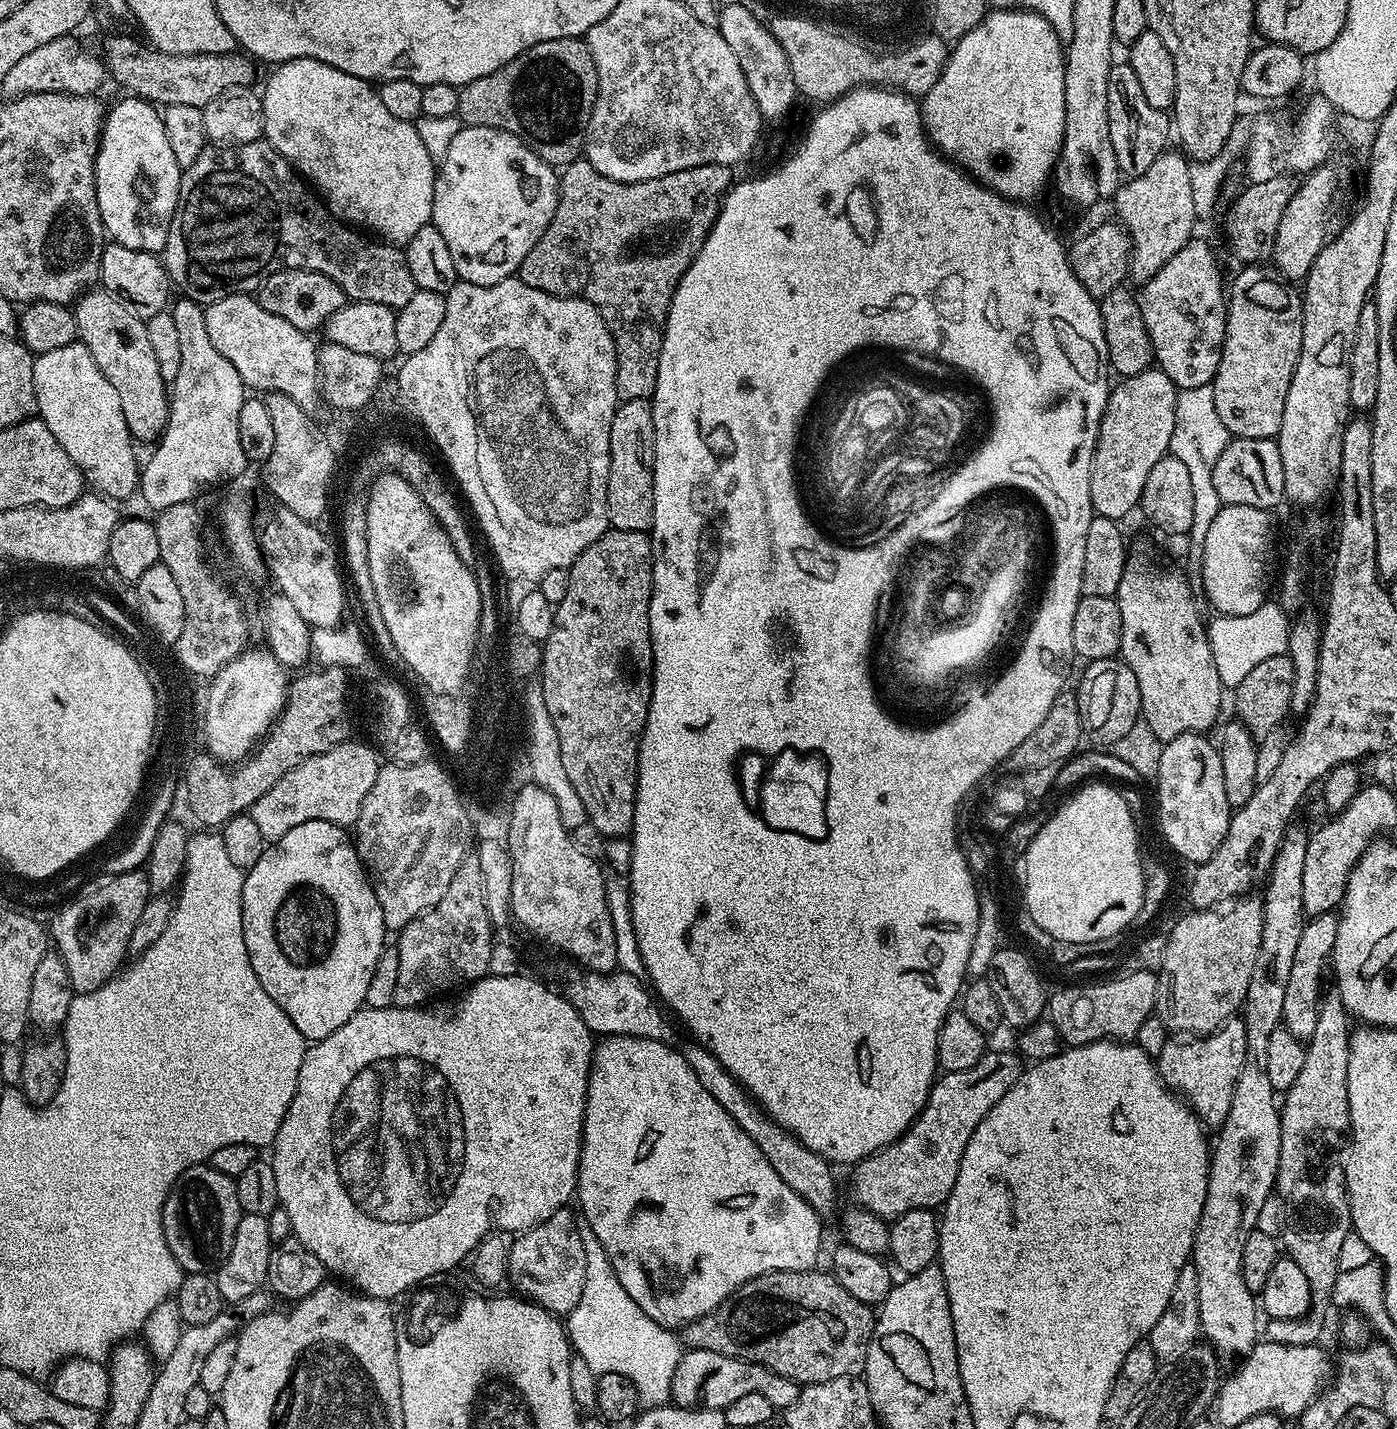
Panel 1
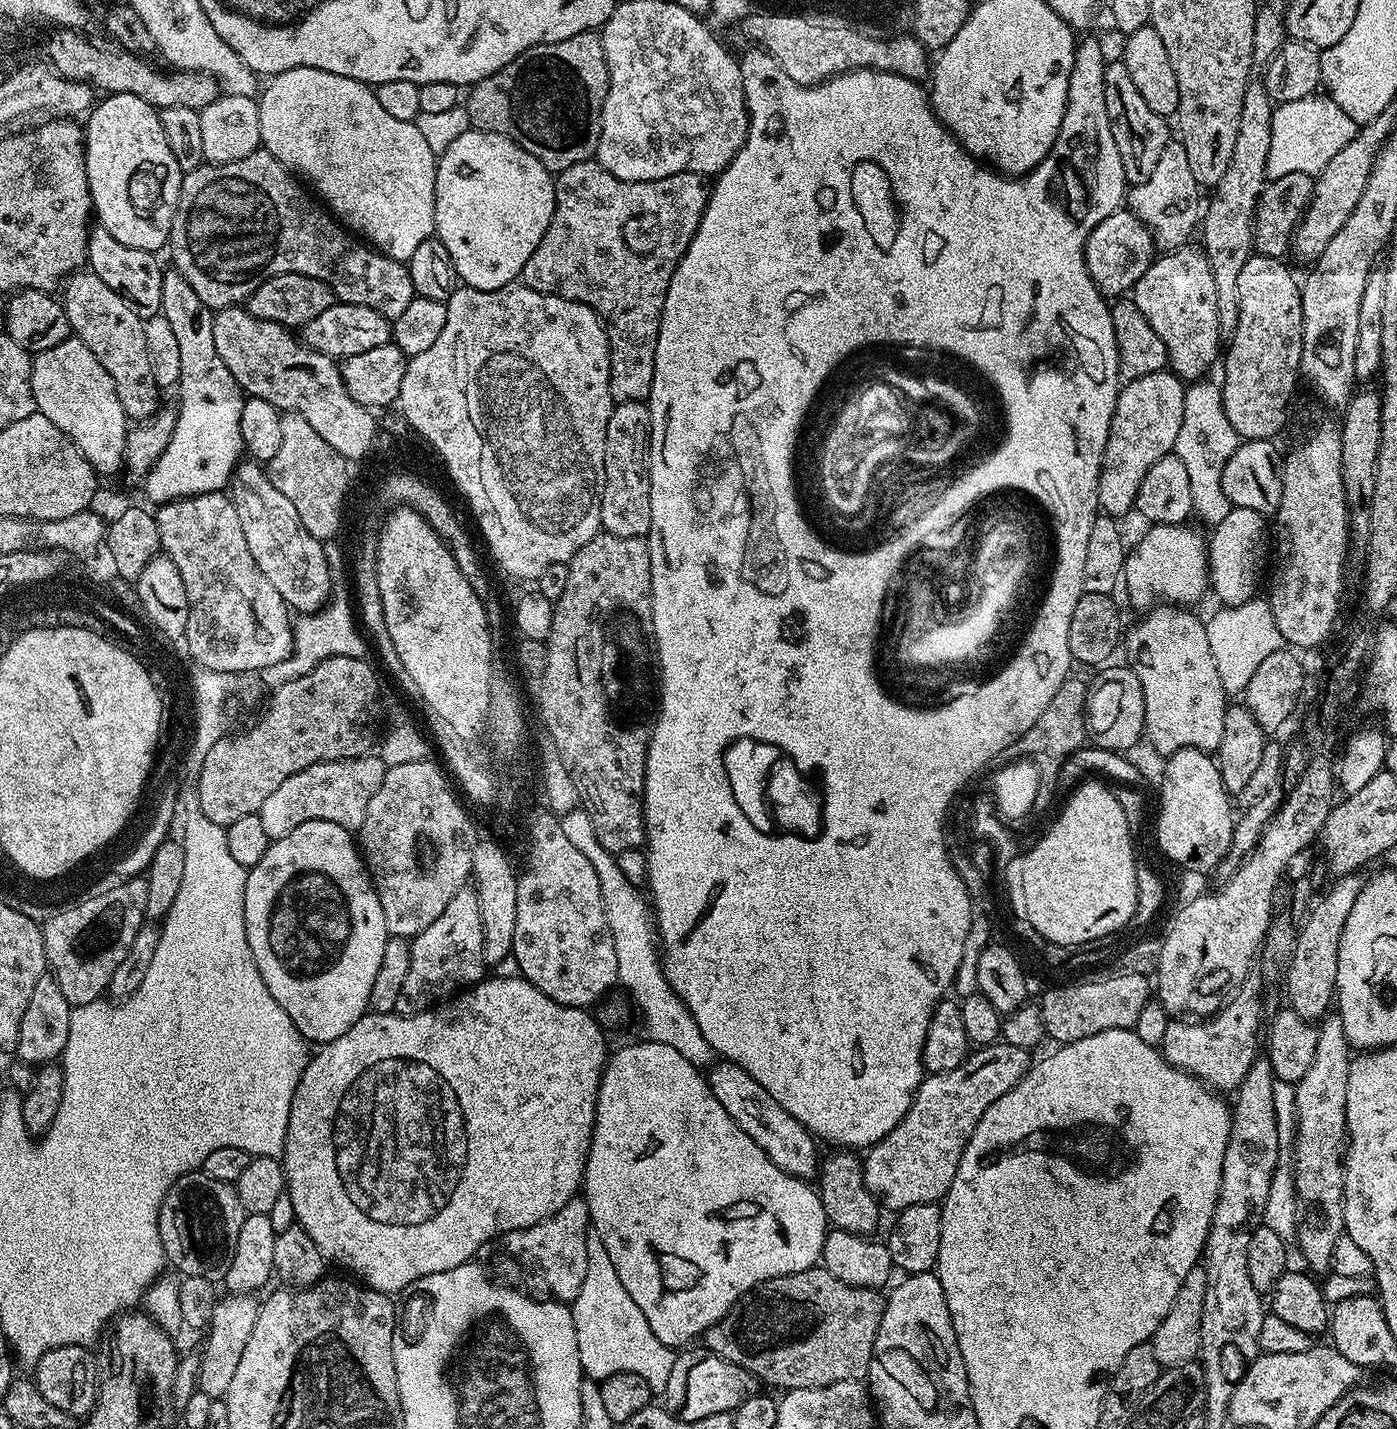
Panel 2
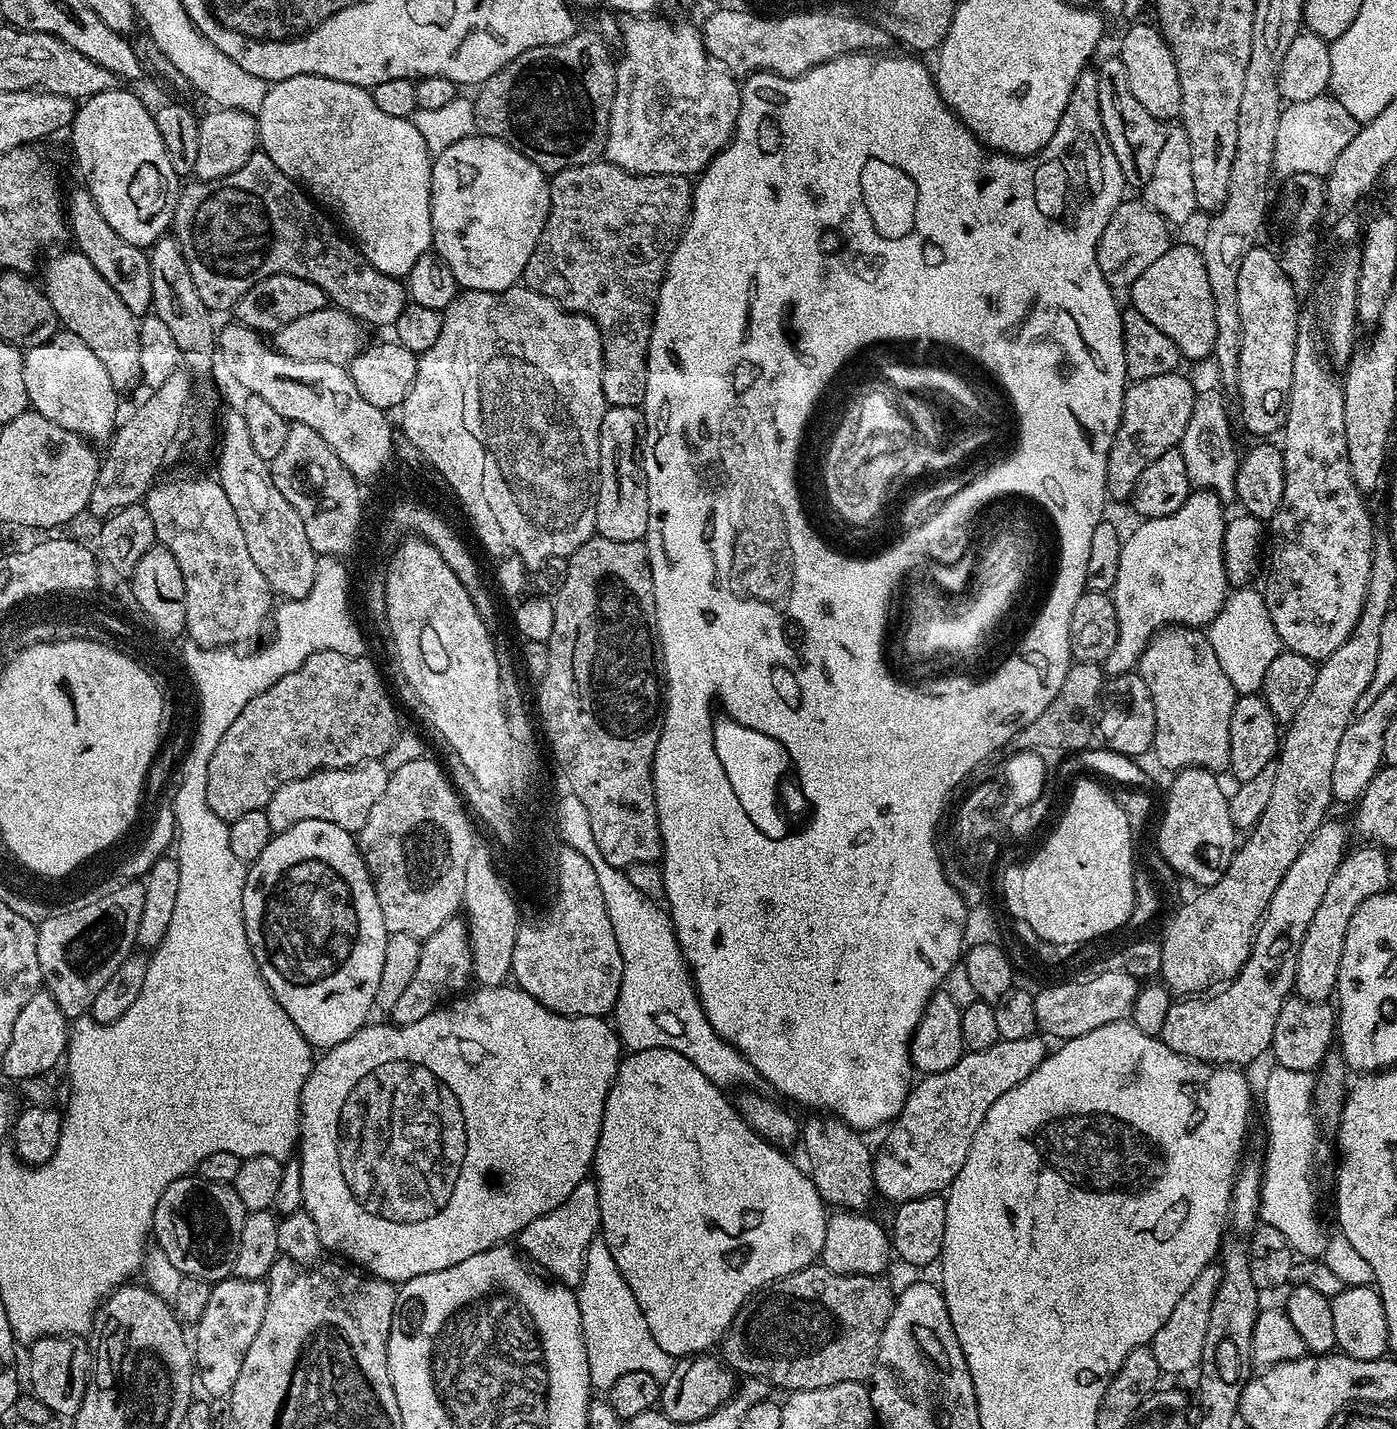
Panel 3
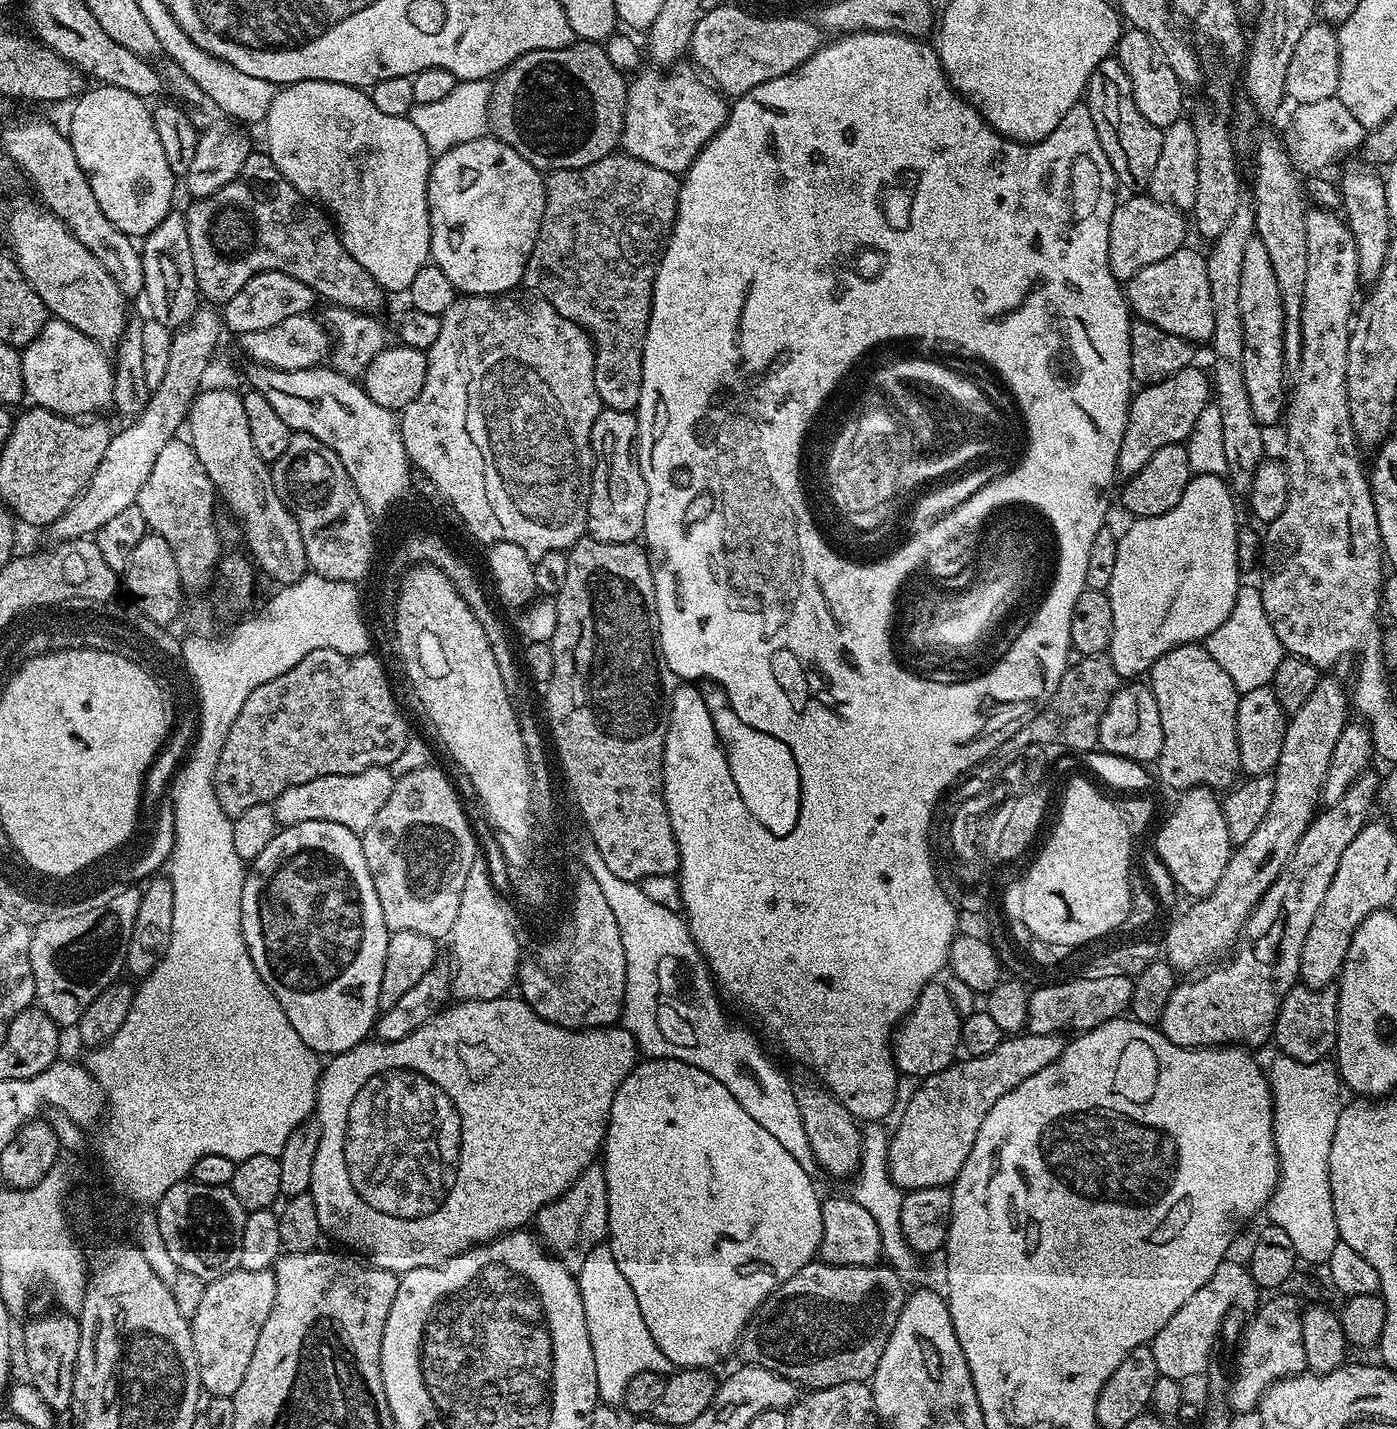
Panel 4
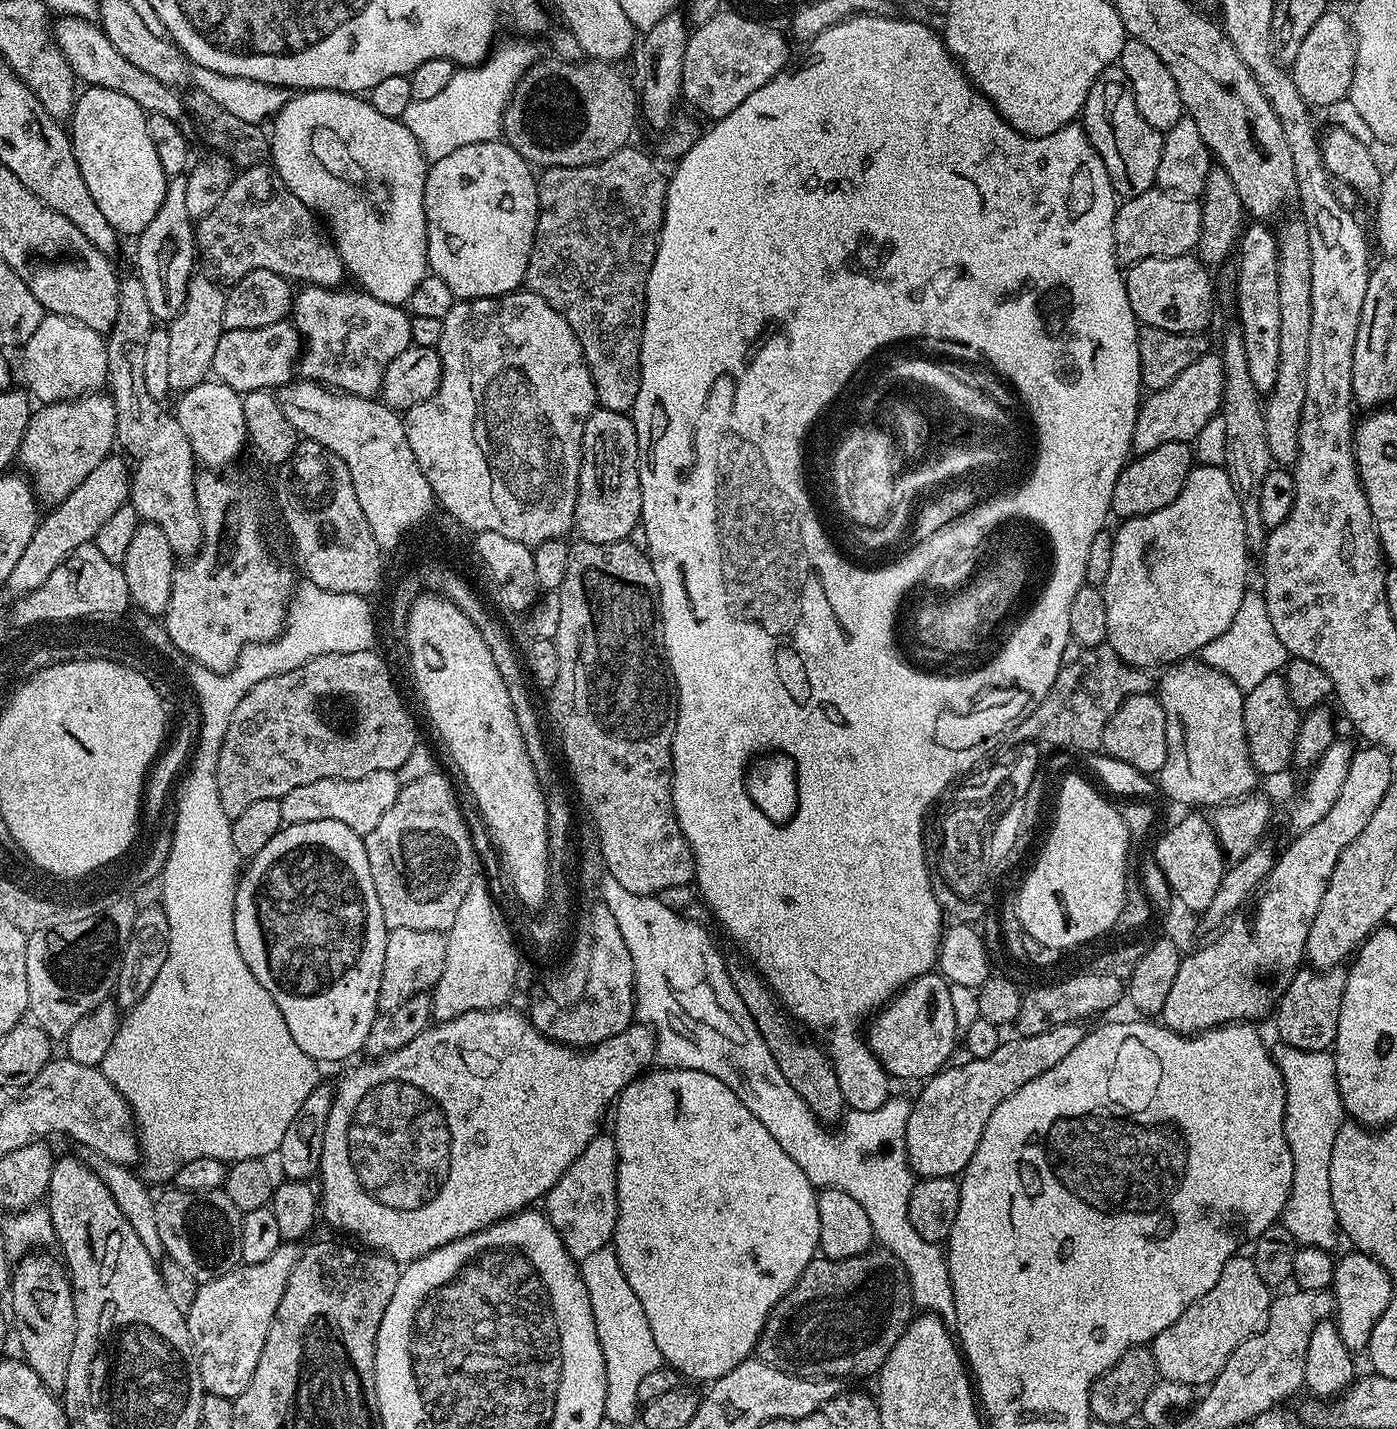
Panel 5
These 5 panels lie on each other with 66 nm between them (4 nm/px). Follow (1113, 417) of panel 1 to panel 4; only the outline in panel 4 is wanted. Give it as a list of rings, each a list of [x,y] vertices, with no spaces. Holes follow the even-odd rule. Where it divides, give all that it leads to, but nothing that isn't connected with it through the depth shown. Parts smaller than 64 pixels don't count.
[[[1197,366],[1183,368],[1178,374],[1157,384],[1145,384],[1133,395],[1128,406],[1128,421],[1118,450],[1116,471],[1127,478],[1138,474],[1162,446],[1184,444],[1194,430],[1198,416],[1210,404],[1210,376]]]

